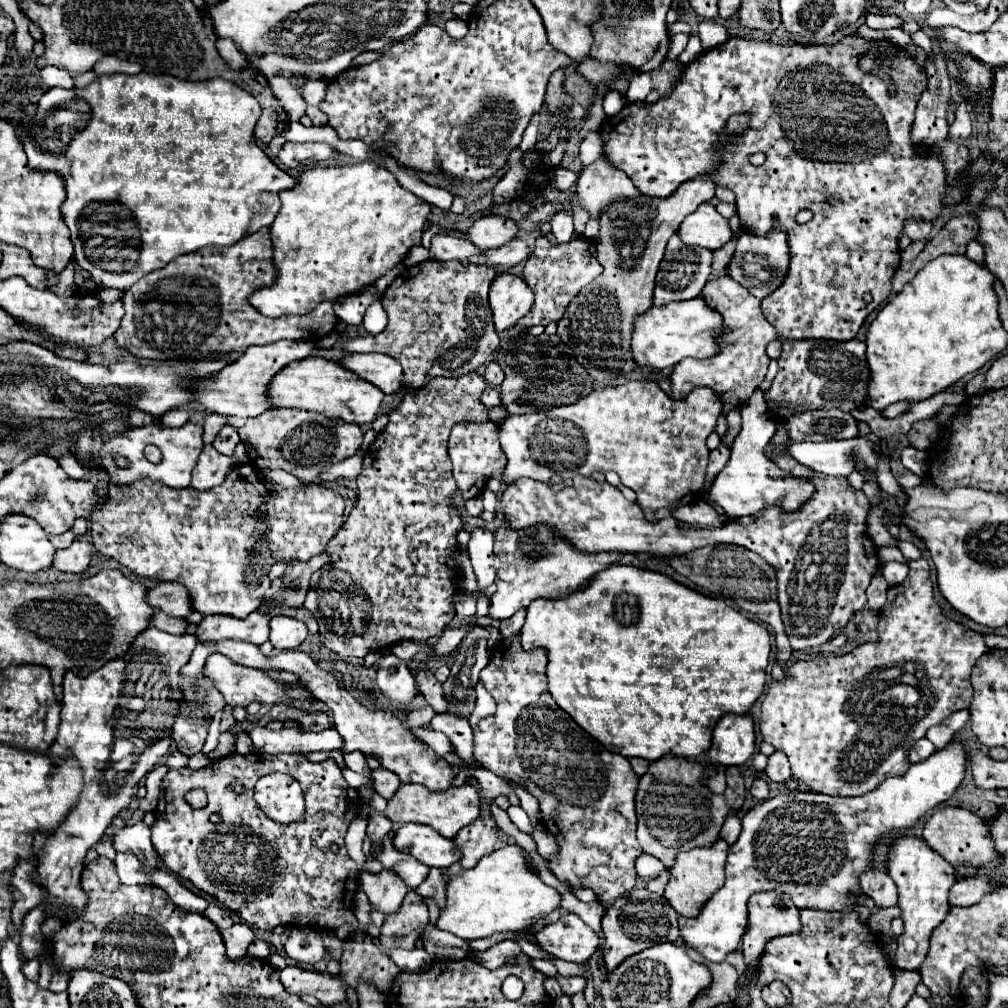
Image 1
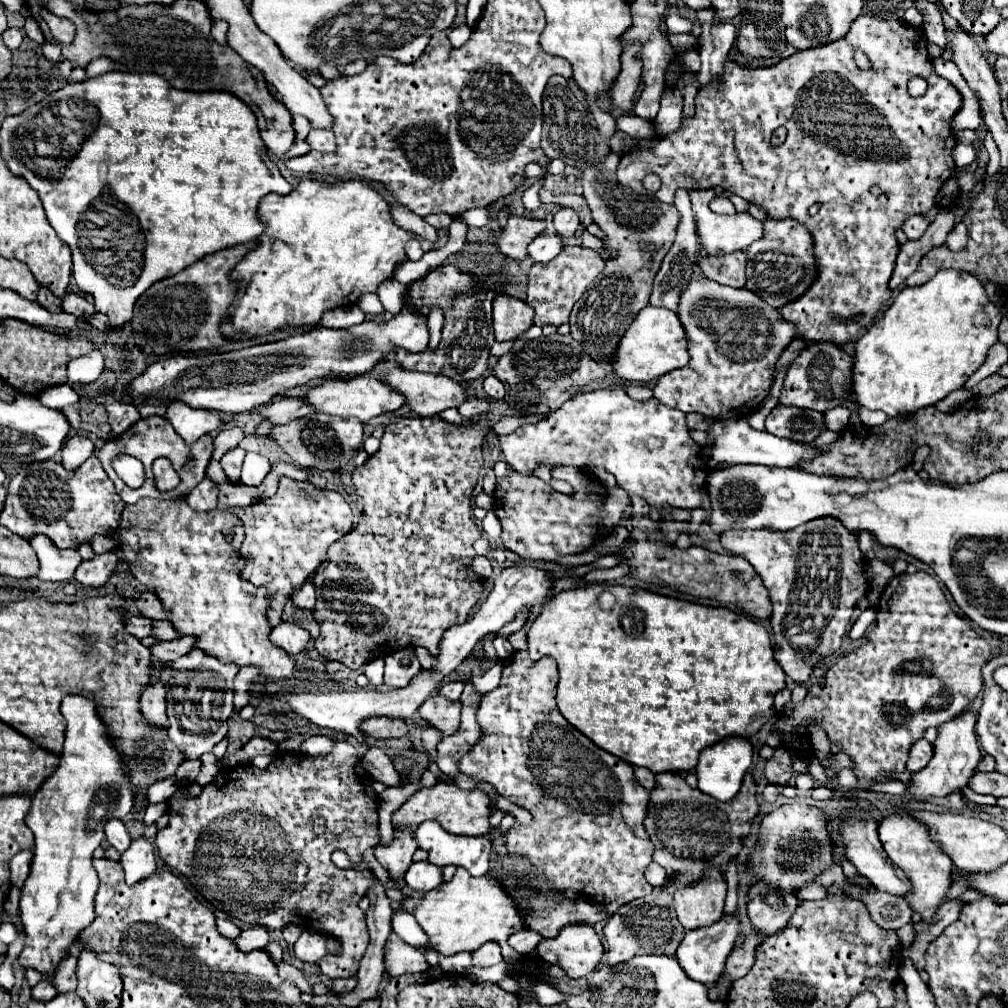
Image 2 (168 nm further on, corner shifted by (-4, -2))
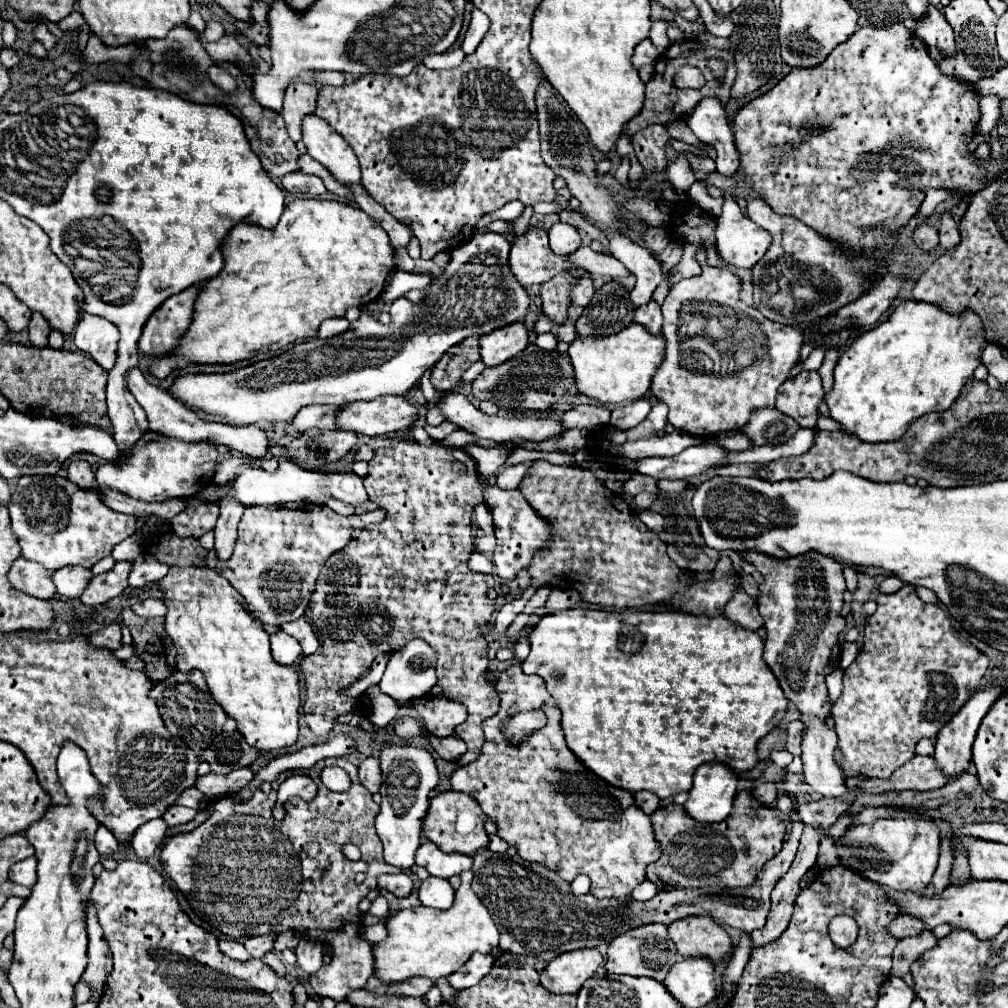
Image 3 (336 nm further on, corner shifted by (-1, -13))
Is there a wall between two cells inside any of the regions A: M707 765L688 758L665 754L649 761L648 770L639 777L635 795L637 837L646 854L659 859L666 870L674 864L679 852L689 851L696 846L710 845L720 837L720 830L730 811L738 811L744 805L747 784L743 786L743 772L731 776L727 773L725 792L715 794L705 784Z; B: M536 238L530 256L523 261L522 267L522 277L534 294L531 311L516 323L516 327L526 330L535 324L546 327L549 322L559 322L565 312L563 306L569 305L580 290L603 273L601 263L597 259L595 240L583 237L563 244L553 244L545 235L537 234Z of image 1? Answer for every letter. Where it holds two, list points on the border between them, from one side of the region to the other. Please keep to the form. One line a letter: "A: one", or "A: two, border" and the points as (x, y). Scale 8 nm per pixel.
A: one
B: one

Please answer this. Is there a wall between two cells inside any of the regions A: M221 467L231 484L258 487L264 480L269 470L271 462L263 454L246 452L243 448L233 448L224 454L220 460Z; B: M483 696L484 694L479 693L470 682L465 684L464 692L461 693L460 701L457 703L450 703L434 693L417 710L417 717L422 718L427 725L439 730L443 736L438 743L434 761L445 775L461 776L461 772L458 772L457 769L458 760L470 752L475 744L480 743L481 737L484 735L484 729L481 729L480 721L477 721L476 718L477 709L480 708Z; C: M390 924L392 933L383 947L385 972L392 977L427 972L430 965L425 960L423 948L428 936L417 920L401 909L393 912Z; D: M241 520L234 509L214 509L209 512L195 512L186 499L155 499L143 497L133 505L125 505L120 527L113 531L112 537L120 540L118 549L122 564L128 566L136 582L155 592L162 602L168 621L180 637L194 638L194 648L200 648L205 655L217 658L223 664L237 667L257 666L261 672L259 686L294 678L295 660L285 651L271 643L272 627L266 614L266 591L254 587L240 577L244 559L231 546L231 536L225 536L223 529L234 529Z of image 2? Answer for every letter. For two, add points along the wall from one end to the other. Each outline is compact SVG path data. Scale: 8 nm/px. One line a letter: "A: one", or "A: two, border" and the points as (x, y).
A: two, border (246, 452), (241, 464), (241, 482)
B: two, border (460, 700), (458, 729), (454, 734), (443, 737)
C: two, border (392, 933), (406, 943), (422, 948)
D: one

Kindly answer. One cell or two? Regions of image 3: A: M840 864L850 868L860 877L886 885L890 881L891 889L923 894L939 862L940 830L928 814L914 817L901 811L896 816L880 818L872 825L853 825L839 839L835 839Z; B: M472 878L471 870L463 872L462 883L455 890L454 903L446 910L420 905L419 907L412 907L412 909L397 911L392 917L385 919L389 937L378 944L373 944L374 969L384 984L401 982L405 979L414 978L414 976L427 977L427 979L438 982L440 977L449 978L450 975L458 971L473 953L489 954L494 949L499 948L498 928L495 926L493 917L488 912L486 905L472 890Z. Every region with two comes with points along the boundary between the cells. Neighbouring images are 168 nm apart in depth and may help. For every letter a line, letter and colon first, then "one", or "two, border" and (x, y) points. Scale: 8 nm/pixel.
A: one
B: one

